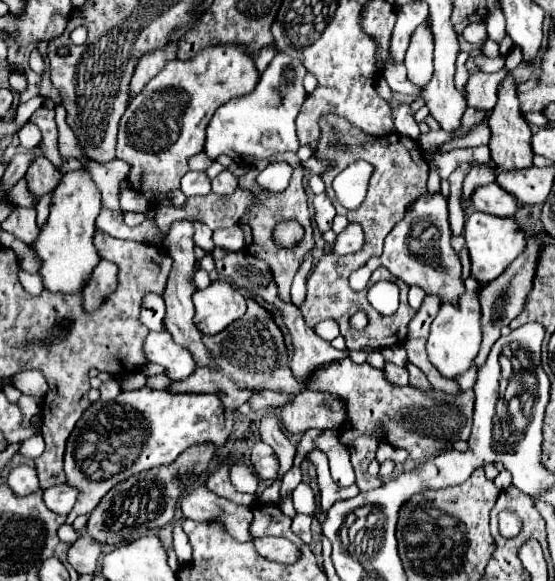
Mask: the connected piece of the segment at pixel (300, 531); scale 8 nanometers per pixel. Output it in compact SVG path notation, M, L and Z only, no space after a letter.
M296 514L296 516L294 516L294 522L292 522L294 534L298 534L306 544L312 540L310 522L312 522L312 518L310 518L310 516L304 516L304 514Z

